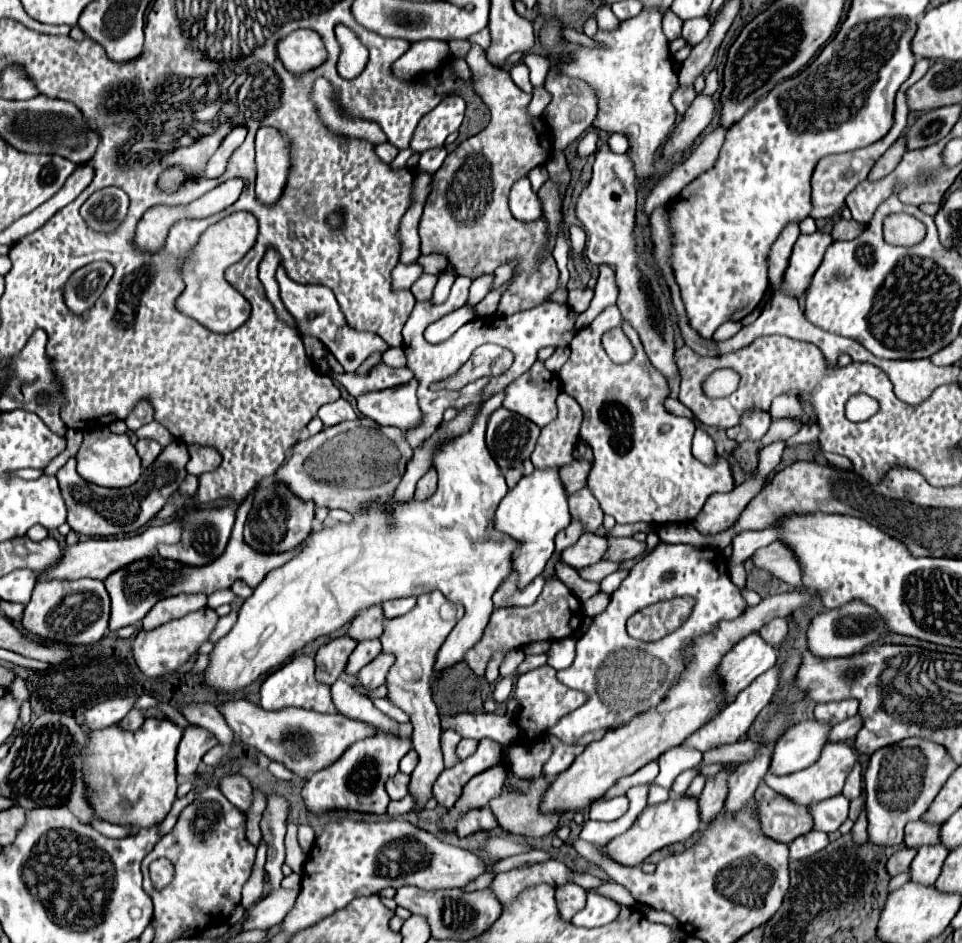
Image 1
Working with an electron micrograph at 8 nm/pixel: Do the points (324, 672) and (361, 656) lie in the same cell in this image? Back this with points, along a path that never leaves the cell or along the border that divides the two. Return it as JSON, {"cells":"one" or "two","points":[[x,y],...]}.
{"cells":"two","points":[[344,678],[344,670],[347,668],[348,660],[350,659],[350,654],[352,654],[354,648],[356,648],[357,643]]}

